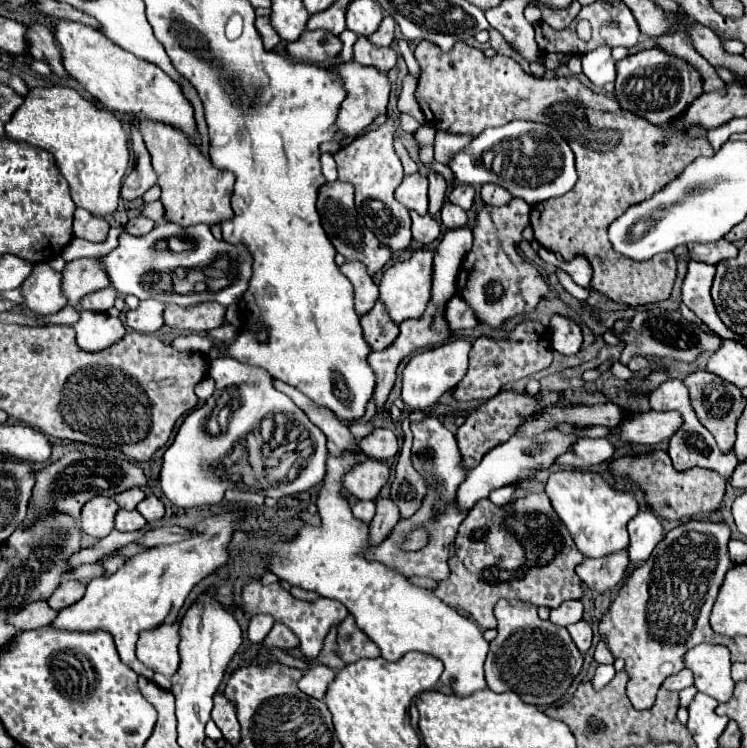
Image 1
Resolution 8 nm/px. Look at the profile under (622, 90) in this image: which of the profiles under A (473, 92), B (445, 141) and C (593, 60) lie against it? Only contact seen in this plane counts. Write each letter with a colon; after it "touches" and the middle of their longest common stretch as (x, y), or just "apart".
A: touches (638, 115)
B: apart
C: touches (615, 71)

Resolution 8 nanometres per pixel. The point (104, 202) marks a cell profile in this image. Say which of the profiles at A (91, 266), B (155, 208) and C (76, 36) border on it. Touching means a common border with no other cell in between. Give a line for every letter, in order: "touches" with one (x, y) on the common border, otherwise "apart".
A: apart
B: apart
C: touches (112, 111)

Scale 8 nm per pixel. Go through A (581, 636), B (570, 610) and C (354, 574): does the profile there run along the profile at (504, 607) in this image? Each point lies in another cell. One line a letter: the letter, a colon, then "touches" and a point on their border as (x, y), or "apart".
A: touches (573, 641)
B: touches (557, 624)
C: touches (483, 665)

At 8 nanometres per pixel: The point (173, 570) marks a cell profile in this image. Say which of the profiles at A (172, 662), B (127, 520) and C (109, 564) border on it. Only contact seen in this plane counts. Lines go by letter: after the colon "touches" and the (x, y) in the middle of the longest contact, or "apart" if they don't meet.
A: touches (137, 640)
B: apart
C: touches (115, 570)

